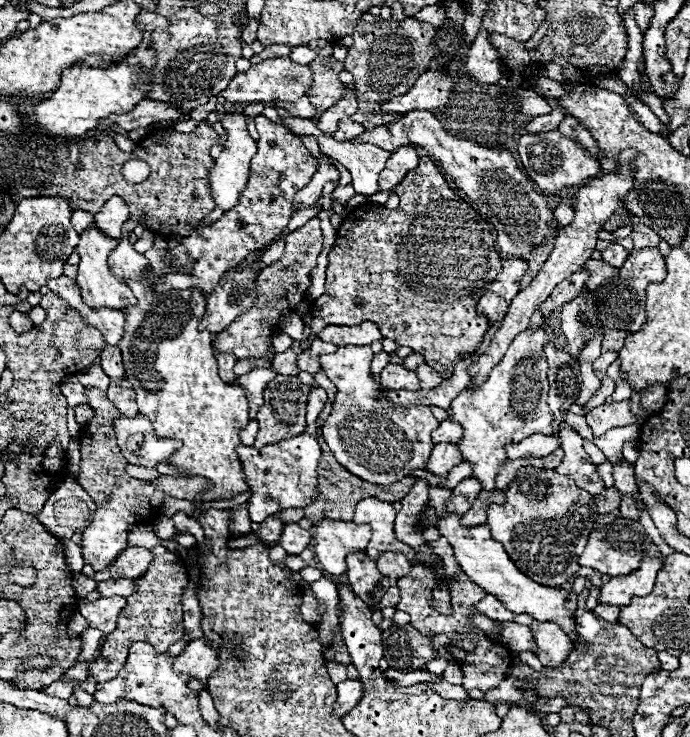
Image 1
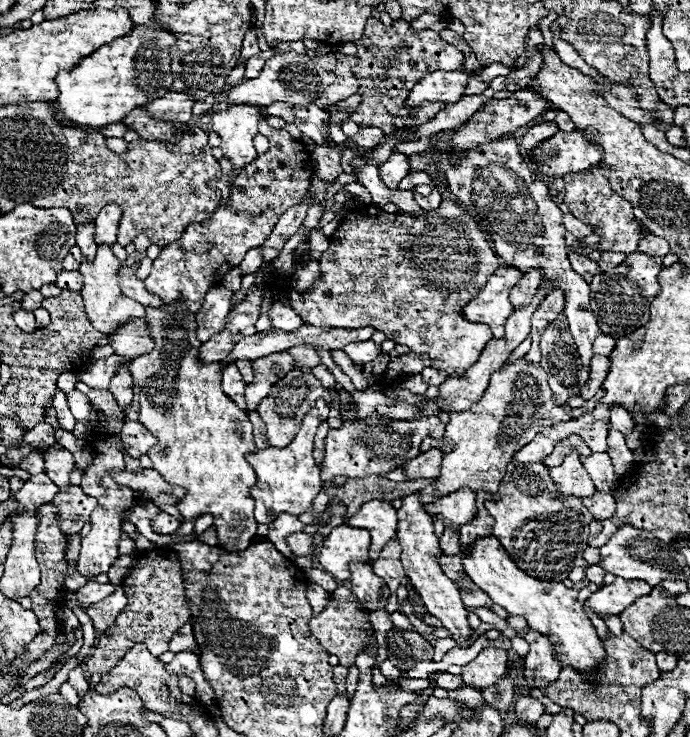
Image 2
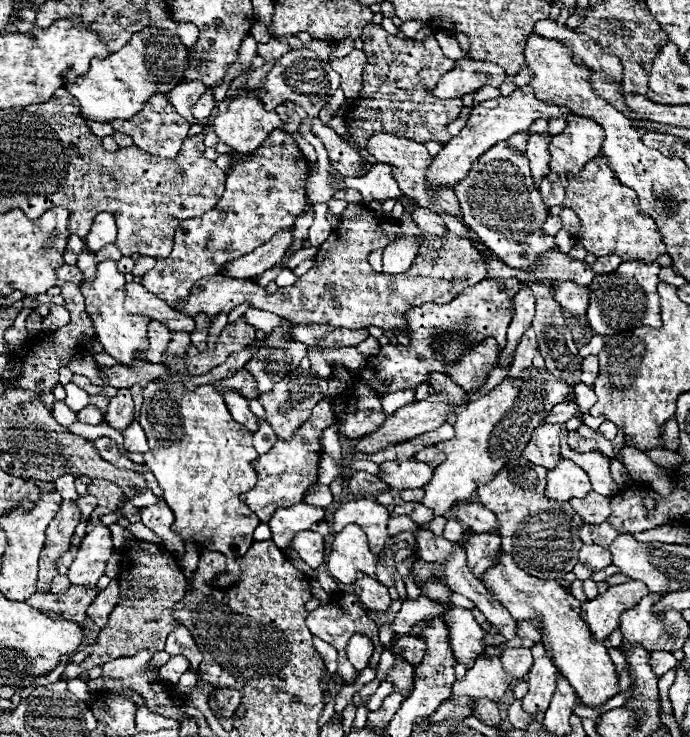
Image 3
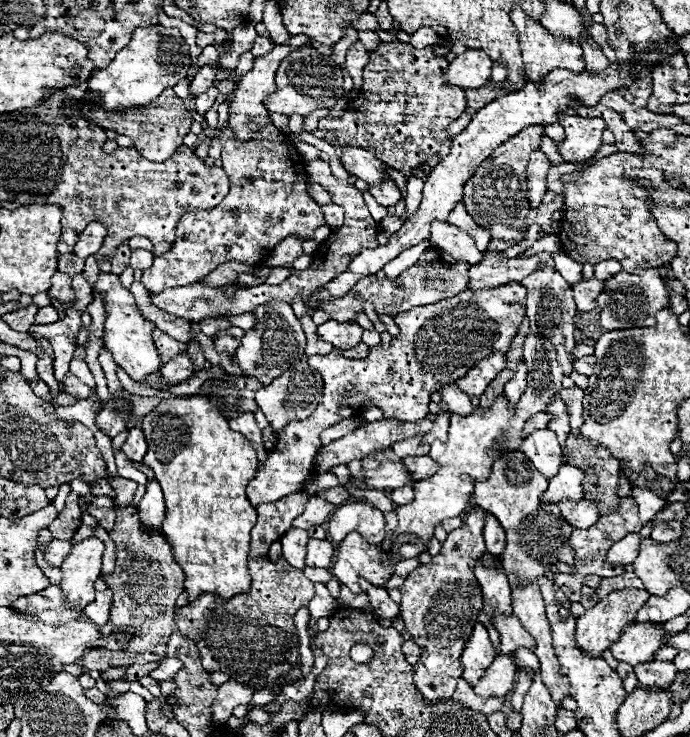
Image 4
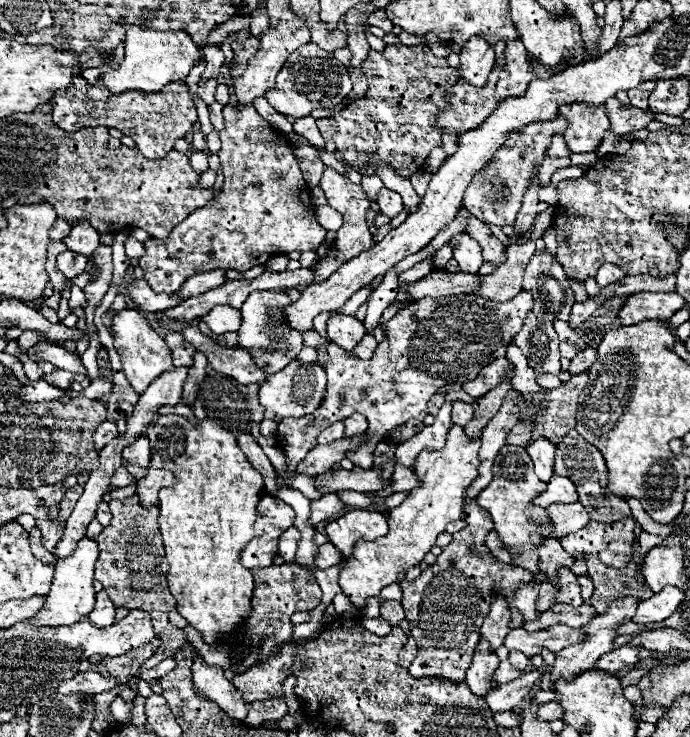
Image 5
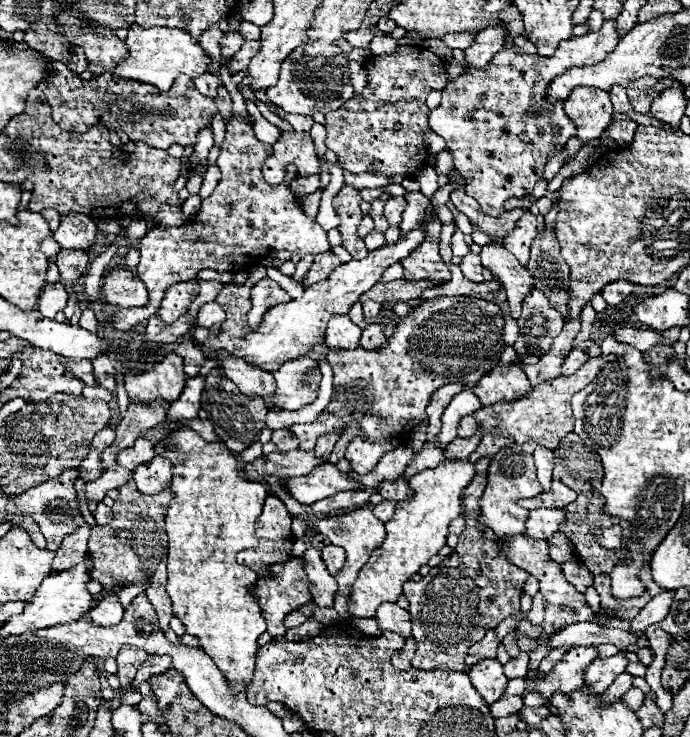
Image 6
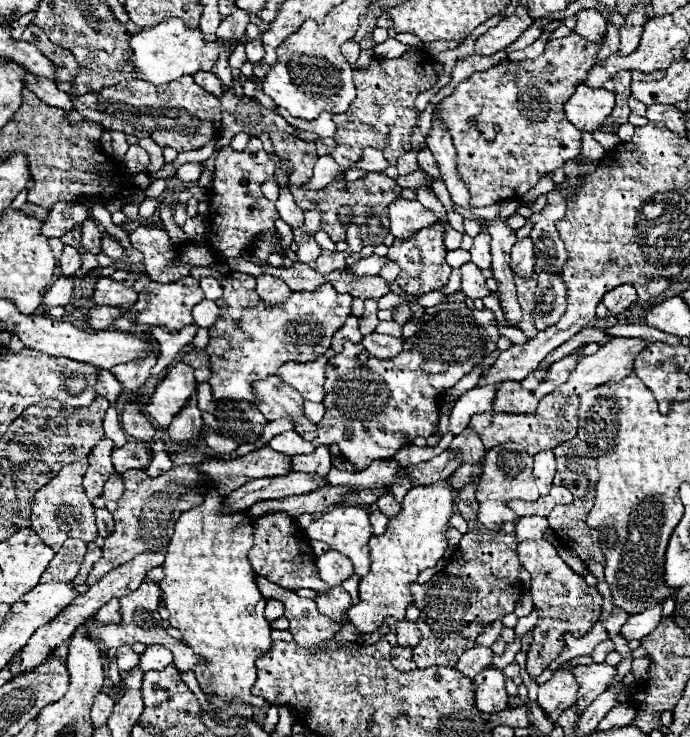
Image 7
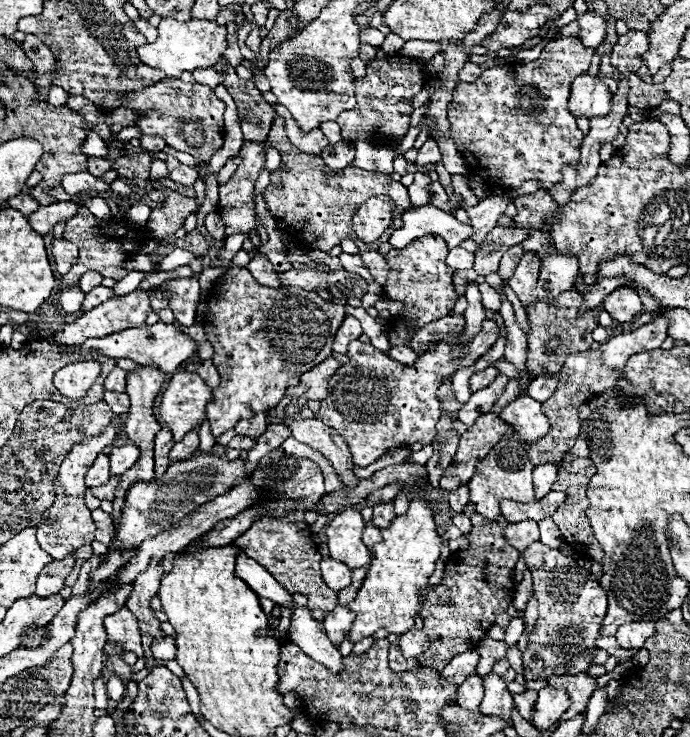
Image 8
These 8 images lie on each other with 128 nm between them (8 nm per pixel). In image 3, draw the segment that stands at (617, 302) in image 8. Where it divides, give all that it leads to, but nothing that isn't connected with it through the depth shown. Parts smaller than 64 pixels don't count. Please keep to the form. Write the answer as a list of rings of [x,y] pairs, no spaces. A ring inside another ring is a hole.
[[[610,254],[610,256],[600,256],[600,258],[592,264],[592,270],[594,270],[596,274],[614,272],[620,264],[622,264],[622,260],[620,260],[620,256],[616,256],[616,254]]]

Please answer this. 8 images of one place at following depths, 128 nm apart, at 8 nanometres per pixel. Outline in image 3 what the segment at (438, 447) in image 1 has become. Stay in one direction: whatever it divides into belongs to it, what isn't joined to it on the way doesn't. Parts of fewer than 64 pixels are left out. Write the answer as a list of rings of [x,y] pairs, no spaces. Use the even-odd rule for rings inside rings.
[[[404,460],[404,462],[384,462],[380,466],[380,480],[384,480],[388,486],[406,490],[406,488],[422,488],[432,478],[432,468],[424,462],[416,460]]]

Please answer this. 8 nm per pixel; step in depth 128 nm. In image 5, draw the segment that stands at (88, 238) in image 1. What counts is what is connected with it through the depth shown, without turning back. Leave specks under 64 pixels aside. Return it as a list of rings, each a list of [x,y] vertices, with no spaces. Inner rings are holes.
[[[122,310],[120,314],[116,314],[112,334],[114,334],[114,346],[122,358],[124,374],[126,374],[130,386],[136,390],[136,394],[144,392],[144,388],[148,388],[148,384],[152,384],[152,380],[156,380],[156,376],[160,376],[160,372],[168,372],[168,368],[174,366],[172,352],[166,346],[164,338],[160,338],[154,332],[154,328],[148,324],[148,320],[144,316],[140,316],[138,310]]]

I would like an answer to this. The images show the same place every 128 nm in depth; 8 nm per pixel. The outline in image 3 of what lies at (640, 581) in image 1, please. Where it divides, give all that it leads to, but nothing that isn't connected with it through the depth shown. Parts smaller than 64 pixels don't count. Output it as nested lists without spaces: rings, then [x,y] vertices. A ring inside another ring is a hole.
[[[630,580],[626,584],[612,586],[596,600],[582,604],[582,618],[586,620],[592,638],[604,642],[620,626],[620,614],[640,604],[648,594],[650,592],[644,584]]]

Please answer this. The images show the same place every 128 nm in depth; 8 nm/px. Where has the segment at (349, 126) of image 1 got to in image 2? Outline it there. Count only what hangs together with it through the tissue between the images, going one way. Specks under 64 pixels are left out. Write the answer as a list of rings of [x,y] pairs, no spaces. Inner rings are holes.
[[[360,128],[358,134],[352,136],[352,140],[354,140],[364,152],[368,152],[368,150],[372,150],[372,148],[376,148],[376,146],[380,144],[382,136],[384,136],[384,132],[380,132],[380,128]]]

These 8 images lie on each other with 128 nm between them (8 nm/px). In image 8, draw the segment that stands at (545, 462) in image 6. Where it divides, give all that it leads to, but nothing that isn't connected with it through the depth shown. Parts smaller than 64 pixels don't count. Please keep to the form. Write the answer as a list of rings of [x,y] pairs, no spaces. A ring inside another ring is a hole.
[[[538,464],[534,468],[534,494],[536,494],[536,500],[544,498],[550,492],[552,484],[556,482],[556,472],[558,472],[556,464]]]

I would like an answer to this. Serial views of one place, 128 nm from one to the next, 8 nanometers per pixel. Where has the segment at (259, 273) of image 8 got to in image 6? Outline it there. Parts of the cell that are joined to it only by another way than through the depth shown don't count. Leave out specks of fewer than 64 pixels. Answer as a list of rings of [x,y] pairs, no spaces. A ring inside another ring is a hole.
[[[268,276],[262,278],[254,288],[252,288],[252,310],[248,312],[248,324],[256,328],[262,320],[262,316],[276,304],[288,302],[290,296]]]

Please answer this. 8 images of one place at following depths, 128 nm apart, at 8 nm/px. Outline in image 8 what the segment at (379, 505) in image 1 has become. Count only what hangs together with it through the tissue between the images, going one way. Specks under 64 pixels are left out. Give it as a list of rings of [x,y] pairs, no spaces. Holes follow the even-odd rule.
[[[346,508],[344,512],[336,514],[326,526],[330,556],[352,570],[370,564],[370,552],[362,542],[362,530],[364,520],[358,510]]]

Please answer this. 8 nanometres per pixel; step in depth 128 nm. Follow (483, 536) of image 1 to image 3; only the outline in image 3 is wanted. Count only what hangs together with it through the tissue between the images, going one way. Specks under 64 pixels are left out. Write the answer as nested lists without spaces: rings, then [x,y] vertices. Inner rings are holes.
[[[500,552],[498,564],[484,574],[482,582],[516,620],[530,620],[532,616],[538,616],[542,620],[548,648],[554,654],[560,672],[570,680],[576,696],[582,700],[584,706],[600,708],[620,692],[618,674],[606,646],[592,640],[588,624],[580,618],[580,604],[572,594],[566,594],[556,580],[540,580],[528,576],[514,564],[512,556]]]

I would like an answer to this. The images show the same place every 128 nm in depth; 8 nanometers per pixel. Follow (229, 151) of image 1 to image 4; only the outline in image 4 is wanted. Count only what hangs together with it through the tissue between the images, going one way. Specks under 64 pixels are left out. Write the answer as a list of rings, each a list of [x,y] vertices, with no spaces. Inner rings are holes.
[[[305,34],[292,35],[290,40],[286,44],[280,44],[280,42],[272,42],[274,48],[260,56],[260,58],[254,58],[254,68],[250,72],[246,72],[244,76],[240,76],[238,84],[236,84],[236,92],[234,92],[234,98],[230,102],[230,128],[234,130],[236,138],[238,140],[250,140],[254,136],[254,132],[264,126],[264,124],[270,124],[270,118],[268,118],[268,110],[264,108],[264,100],[268,98],[268,94],[272,94],[276,90],[276,82],[274,82],[274,74],[280,66],[280,62],[294,50],[302,48],[306,42],[310,39]]]

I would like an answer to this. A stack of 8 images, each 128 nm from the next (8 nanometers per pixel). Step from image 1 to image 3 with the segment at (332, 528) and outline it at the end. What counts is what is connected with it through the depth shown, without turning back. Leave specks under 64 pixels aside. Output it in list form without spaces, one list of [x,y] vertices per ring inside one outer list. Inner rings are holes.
[[[348,524],[334,536],[332,552],[326,562],[332,578],[342,584],[354,584],[356,572],[376,578],[376,564],[378,556],[370,552],[367,536],[358,526]]]

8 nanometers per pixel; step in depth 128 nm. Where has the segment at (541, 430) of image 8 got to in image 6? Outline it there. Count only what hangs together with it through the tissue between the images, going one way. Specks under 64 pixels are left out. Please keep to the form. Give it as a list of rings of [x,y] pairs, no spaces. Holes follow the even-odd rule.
[[[512,364],[496,366],[474,386],[474,392],[484,406],[498,404],[498,400],[518,400],[520,396],[528,396],[530,390],[532,386],[524,370]]]

